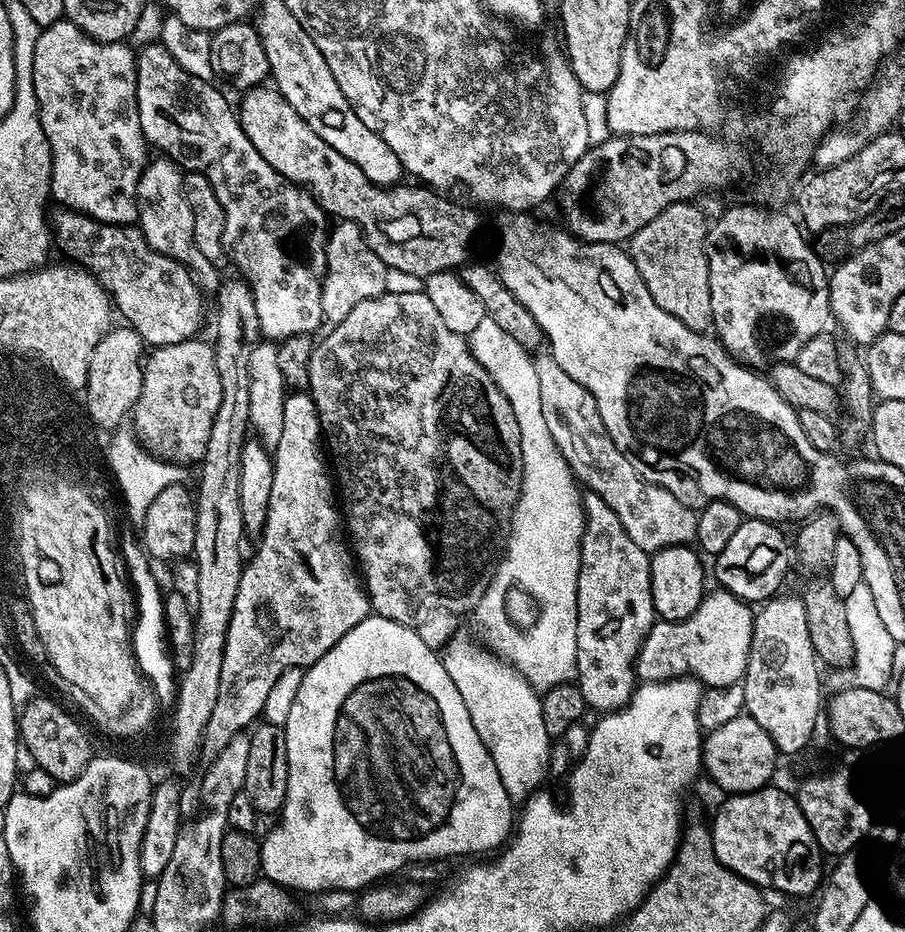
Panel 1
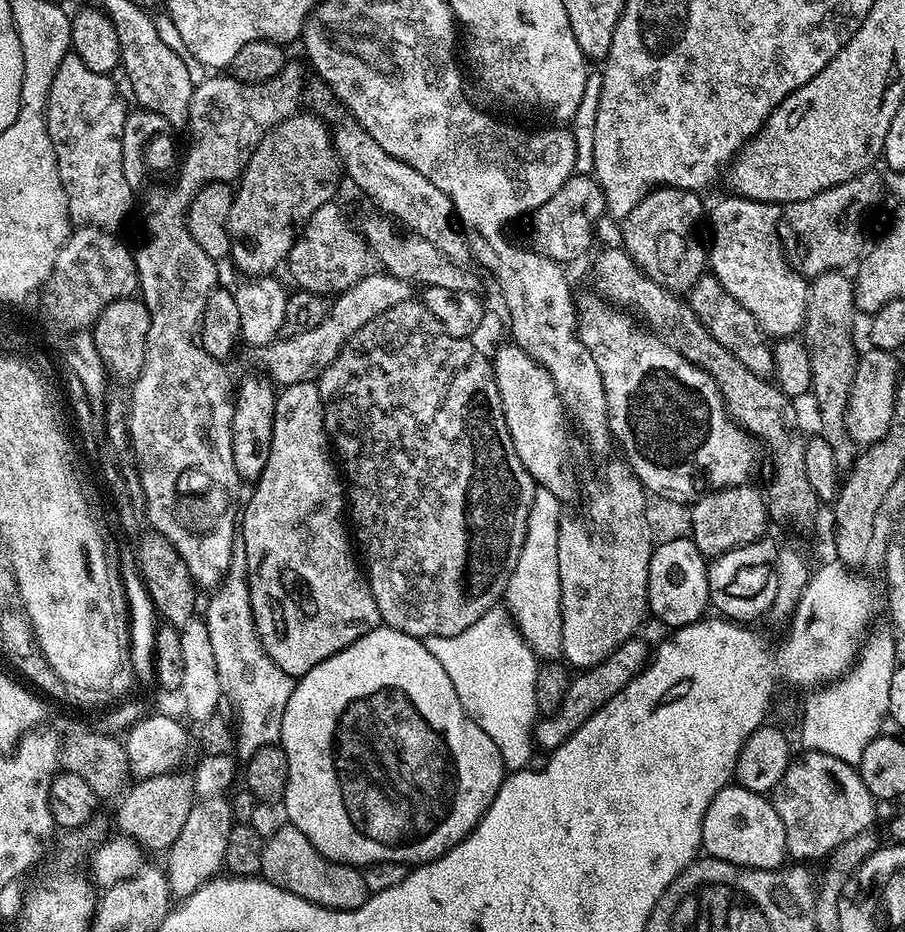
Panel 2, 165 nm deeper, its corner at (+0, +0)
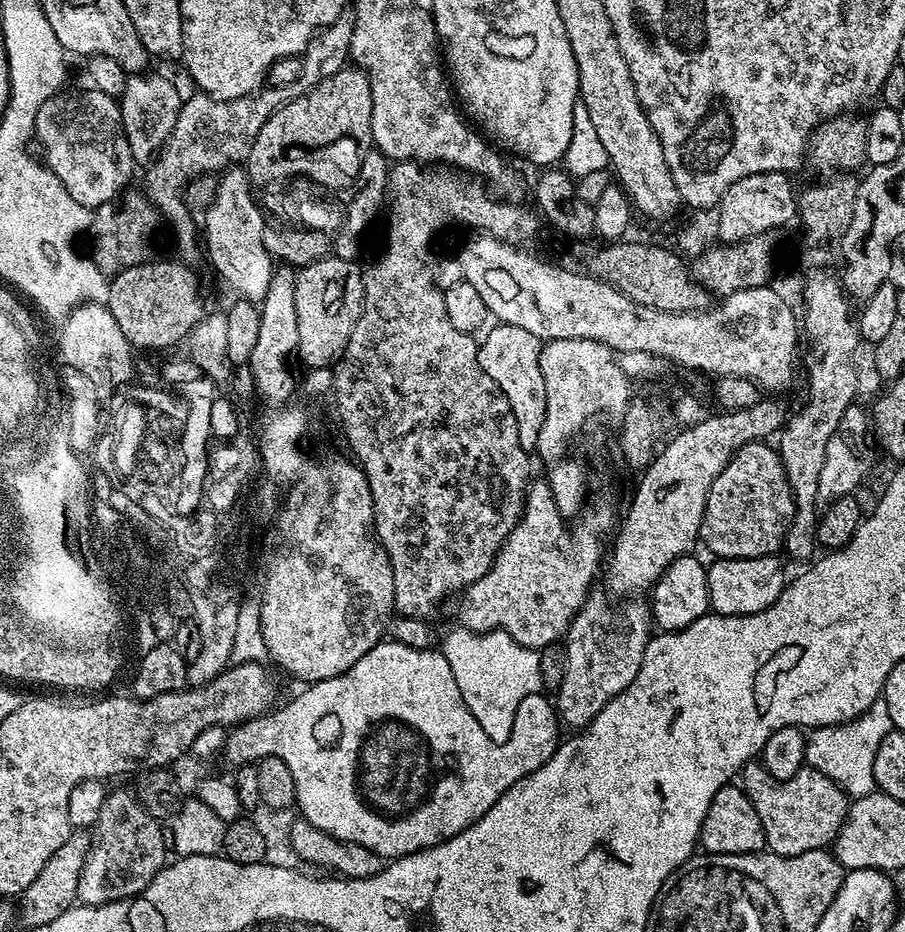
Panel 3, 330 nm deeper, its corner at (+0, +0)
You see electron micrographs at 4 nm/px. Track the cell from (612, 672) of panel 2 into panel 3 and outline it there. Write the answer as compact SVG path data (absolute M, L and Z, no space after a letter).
M388 643L375 644L366 655L358 658L358 662L354 662L354 666L350 666L350 670L329 680L309 683L305 687L308 689L298 693L285 708L277 707L265 715L255 716L253 720L248 720L245 724L235 725L225 735L222 756L225 756L232 766L245 763L244 748L256 748L257 757L277 756L282 758L282 762L286 762L286 766L290 766L290 774L294 774L295 807L300 808L299 815L303 819L308 820L318 830L339 840L344 840L346 843L365 847L383 858L399 858L409 856L412 852L421 852L424 848L432 848L444 840L454 838L472 824L476 824L478 818L482 818L482 814L486 814L486 810L490 810L494 806L494 802L498 802L498 798L502 798L502 794L514 786L514 782L518 782L529 776L534 770L538 770L538 766L542 766L556 753L556 749L562 743L562 735L560 736L562 721L555 703L547 695L527 696L516 715L516 729L512 731L511 738L504 744L494 742L486 734L486 730L482 730L482 726L478 726L478 718L474 718L474 714L470 714L470 710L458 690L458 682L454 682L454 670L450 670L450 662L446 662L443 651L431 652L428 648L411 648L408 644Z

